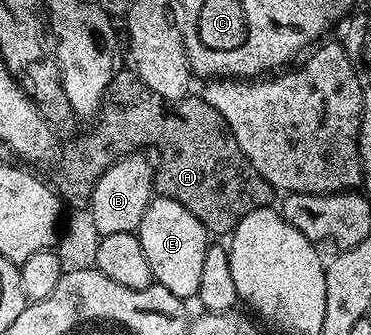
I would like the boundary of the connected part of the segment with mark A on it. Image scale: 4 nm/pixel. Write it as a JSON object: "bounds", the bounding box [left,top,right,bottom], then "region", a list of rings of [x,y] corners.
{"bounds":[51,69,275,236],"region":[[[132,69],[118,70],[113,80],[107,85],[105,95],[101,98],[100,108],[95,116],[93,128],[86,135],[78,134],[70,138],[69,144],[62,146],[59,158],[56,160],[57,172],[51,178],[52,186],[55,188],[62,204],[66,208],[81,207],[88,208],[89,198],[103,173],[115,165],[125,155],[144,152],[144,147],[154,147],[161,154],[161,160],[156,160],[153,169],[153,190],[162,199],[179,201],[183,209],[191,209],[195,217],[203,224],[210,236],[228,236],[239,225],[247,213],[255,213],[255,209],[263,209],[270,206],[274,201],[275,188],[264,181],[257,183],[258,171],[247,161],[243,149],[235,141],[235,137],[229,132],[228,125],[223,117],[212,107],[207,105],[203,97],[186,97],[175,104],[175,110],[164,99],[159,98]]]}

